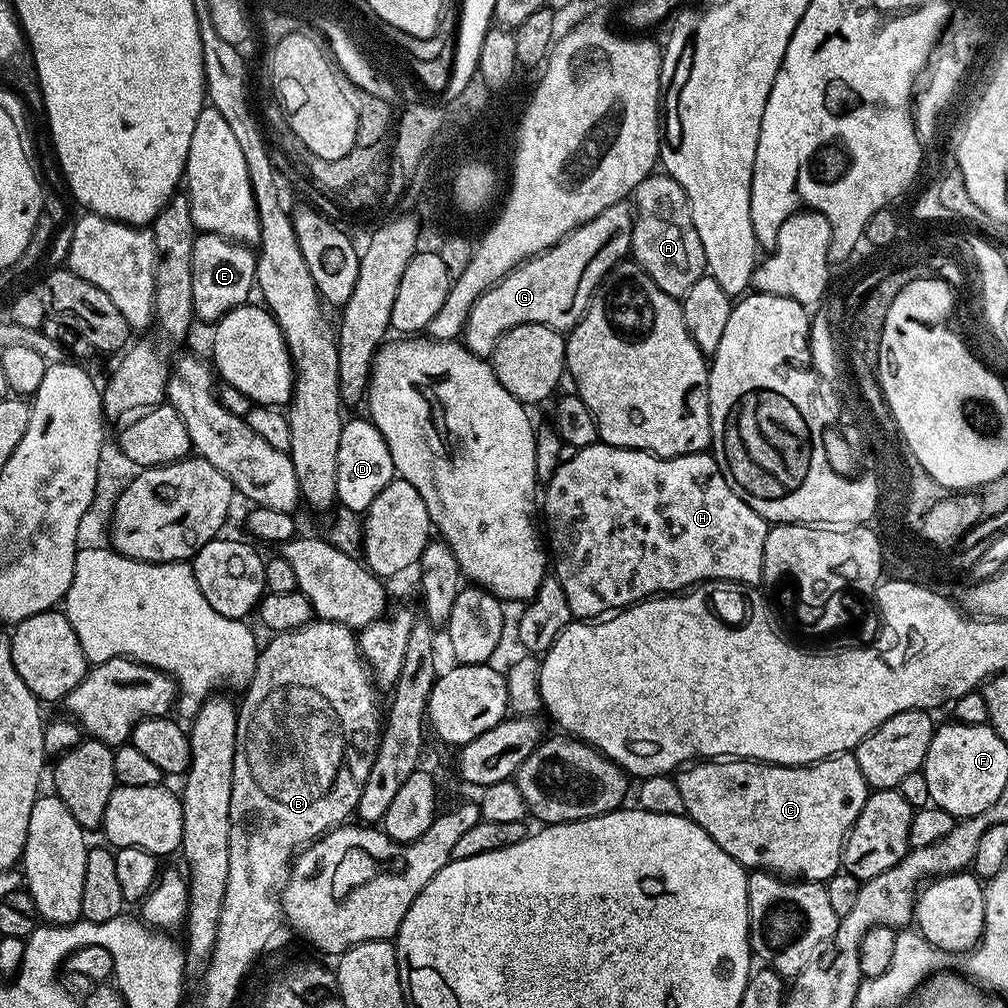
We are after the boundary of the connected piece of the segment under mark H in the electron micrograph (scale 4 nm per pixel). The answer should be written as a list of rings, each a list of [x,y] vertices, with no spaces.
[[[603,442],[591,444],[589,448],[581,448],[573,451],[571,455],[572,457],[569,460],[568,457],[561,459],[560,465],[554,470],[552,477],[546,481],[545,488],[548,489],[545,492],[543,489],[542,492],[542,512],[544,508],[545,514],[548,515],[548,536],[546,532],[546,544],[550,549],[551,559],[554,561],[554,575],[558,582],[562,582],[562,590],[566,593],[566,602],[570,602],[570,610],[577,621],[592,622],[597,618],[603,617],[605,614],[612,614],[617,610],[629,608],[631,604],[636,604],[639,600],[647,600],[661,594],[680,594],[706,580],[719,580],[721,582],[746,584],[749,586],[759,585],[764,580],[764,547],[766,546],[766,534],[770,527],[769,521],[763,520],[757,512],[750,510],[750,506],[746,502],[742,502],[742,498],[738,498],[738,494],[734,494],[734,490],[730,490],[730,482],[726,482],[726,478],[722,474],[722,470],[718,466],[715,456],[711,454],[697,454],[695,456],[670,456],[665,458],[663,456],[653,456],[650,452],[639,452],[633,448],[615,448]]]

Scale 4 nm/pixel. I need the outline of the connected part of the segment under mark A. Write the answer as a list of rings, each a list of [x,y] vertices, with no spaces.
[[[653,174],[636,188],[630,256],[639,268],[650,274],[658,290],[677,298],[683,298],[690,286],[706,275],[702,238],[698,238],[686,190],[678,186],[673,176]]]

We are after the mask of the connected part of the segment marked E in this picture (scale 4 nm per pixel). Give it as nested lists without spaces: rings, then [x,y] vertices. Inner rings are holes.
[[[200,232],[194,238],[194,258],[190,266],[194,274],[194,310],[197,321],[221,320],[230,310],[240,304],[249,303],[251,292],[254,292],[256,278],[257,253],[249,245],[237,244],[213,232]]]

